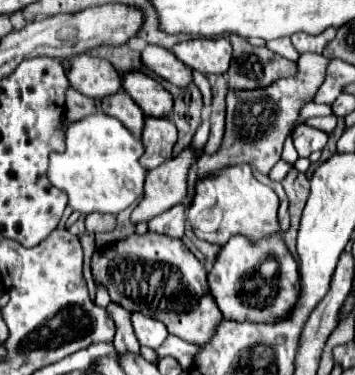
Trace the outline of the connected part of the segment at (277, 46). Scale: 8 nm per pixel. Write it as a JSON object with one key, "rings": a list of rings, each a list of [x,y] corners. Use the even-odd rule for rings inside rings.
{"rings":[[[276,38],[276,40],[270,40],[266,46],[268,46],[272,52],[284,56],[284,58],[290,60],[290,62],[298,62],[298,58],[300,58],[300,54],[298,54],[298,50],[294,50],[290,38]]]}

